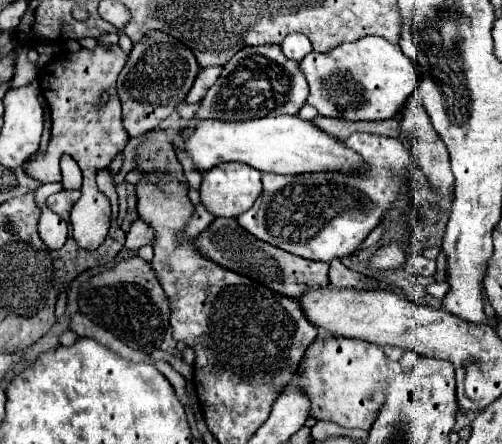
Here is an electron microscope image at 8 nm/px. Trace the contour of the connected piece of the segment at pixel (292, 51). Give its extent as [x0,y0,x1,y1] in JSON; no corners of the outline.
[280,34,312,62]

